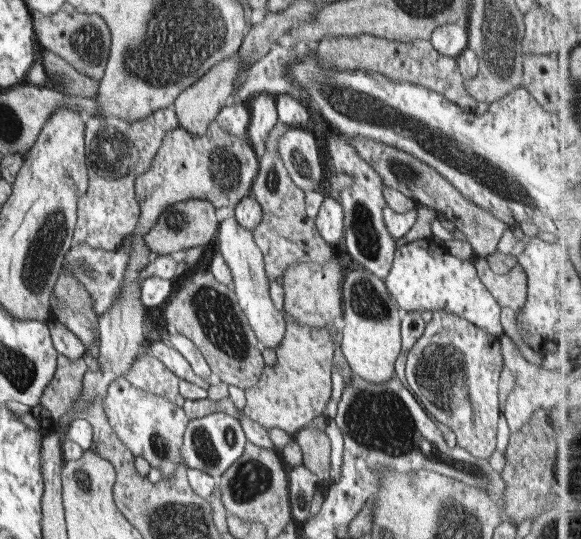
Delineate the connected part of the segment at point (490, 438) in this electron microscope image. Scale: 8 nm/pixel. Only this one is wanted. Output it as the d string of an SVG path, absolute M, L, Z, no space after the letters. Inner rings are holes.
M446 310L433 312L432 319L425 325L425 331L408 352L405 363L405 377L417 402L440 423L450 427L458 436L457 445L478 459L487 458L496 449L496 429L499 409L500 374L505 367L502 347L498 337L480 329L467 319Z

